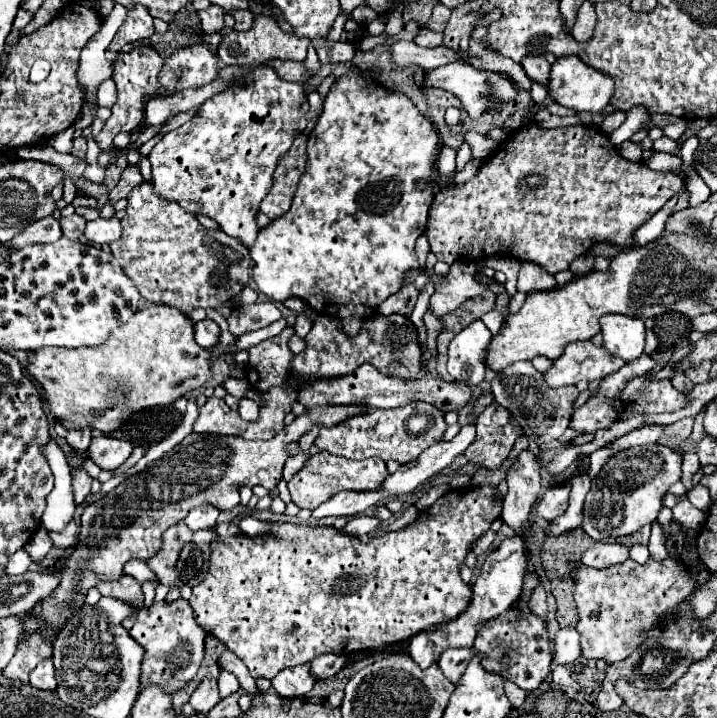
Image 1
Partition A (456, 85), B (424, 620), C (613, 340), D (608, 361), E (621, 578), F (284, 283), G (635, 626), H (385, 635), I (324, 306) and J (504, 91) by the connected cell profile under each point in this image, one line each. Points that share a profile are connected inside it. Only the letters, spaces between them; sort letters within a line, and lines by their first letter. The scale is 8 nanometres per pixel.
A J
B H
C
D
E G
F I

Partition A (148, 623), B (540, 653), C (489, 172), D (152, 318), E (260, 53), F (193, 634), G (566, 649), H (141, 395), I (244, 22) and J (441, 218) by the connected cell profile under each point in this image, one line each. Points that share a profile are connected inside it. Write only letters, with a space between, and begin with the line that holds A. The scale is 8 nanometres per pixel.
A F
B
C J
D H
E
G
I

